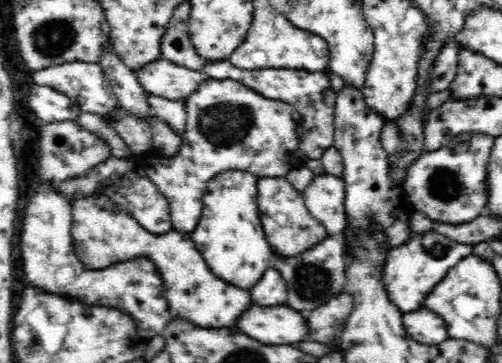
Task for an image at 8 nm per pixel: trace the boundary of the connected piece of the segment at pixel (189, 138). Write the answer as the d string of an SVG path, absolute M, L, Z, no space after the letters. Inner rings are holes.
M209 78L183 101L187 120L181 150L171 158L149 157L149 163L143 169L166 196L174 230L193 233L203 210L202 198L206 194L206 184L216 174L228 170L242 170L251 171L251 174L256 174L258 177L279 177L286 176L291 169L295 169L301 164L295 154L303 135L301 115L293 106L289 106L283 101L263 98L261 94L247 90L239 82Z

